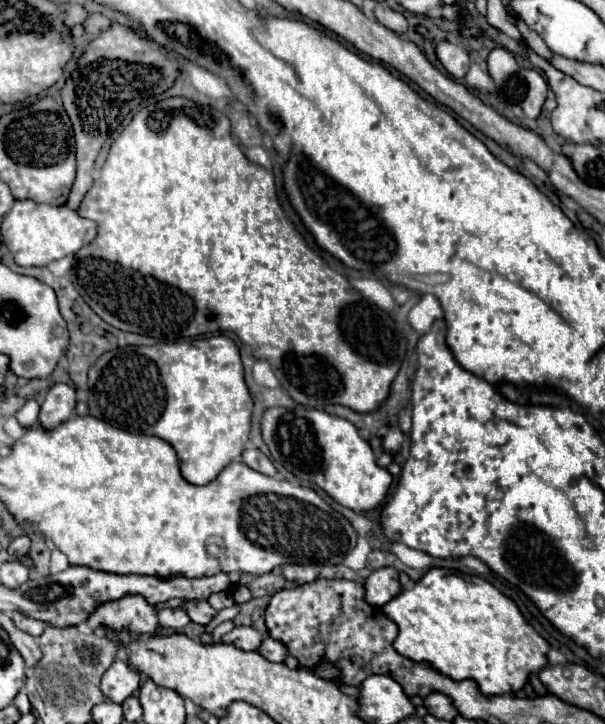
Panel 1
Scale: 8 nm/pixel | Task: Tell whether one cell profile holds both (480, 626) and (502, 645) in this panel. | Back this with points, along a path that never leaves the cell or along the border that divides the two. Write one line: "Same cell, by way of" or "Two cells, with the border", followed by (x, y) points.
Same cell, by way of (478, 635)

